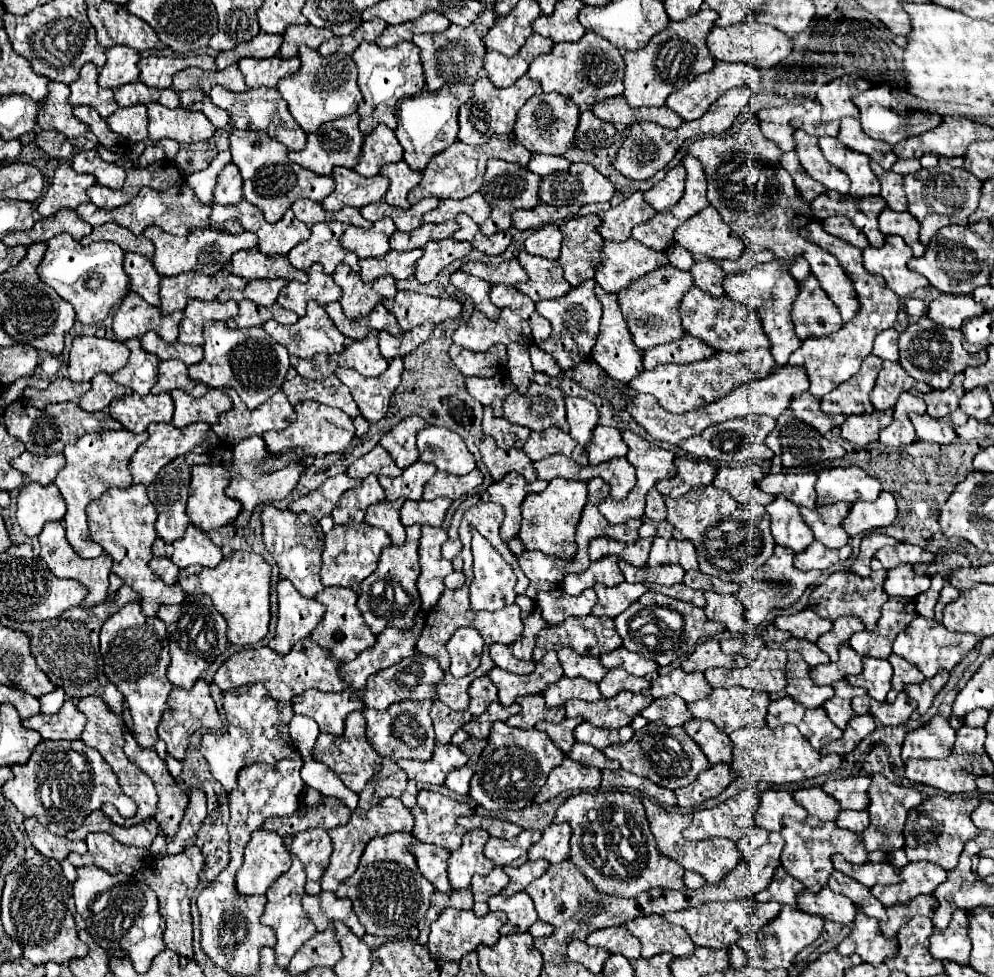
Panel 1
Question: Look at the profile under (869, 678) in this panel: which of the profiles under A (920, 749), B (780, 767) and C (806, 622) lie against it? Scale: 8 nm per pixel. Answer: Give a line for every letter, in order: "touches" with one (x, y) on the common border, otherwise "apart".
A: apart
B: apart
C: apart

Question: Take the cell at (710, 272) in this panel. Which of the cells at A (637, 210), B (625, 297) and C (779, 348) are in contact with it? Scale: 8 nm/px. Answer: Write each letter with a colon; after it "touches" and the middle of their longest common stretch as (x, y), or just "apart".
A: apart
B: touches (692, 277)
C: touches (722, 285)

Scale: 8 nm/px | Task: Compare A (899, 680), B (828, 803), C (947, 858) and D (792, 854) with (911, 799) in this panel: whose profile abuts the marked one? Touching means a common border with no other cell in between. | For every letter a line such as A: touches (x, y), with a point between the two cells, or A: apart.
A: apart
B: apart
C: touches (905, 821)
D: touches (863, 844)

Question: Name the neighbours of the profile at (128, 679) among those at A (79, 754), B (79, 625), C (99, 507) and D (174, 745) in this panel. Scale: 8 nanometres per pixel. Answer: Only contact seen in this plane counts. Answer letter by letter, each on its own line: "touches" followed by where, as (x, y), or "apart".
A: apart
B: touches (105, 621)
C: touches (142, 612)
D: touches (163, 713)

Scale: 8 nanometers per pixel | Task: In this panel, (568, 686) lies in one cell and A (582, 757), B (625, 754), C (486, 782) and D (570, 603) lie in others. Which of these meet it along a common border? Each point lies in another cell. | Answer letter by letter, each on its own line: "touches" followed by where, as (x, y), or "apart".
A: apart
B: apart
C: apart
D: apart

